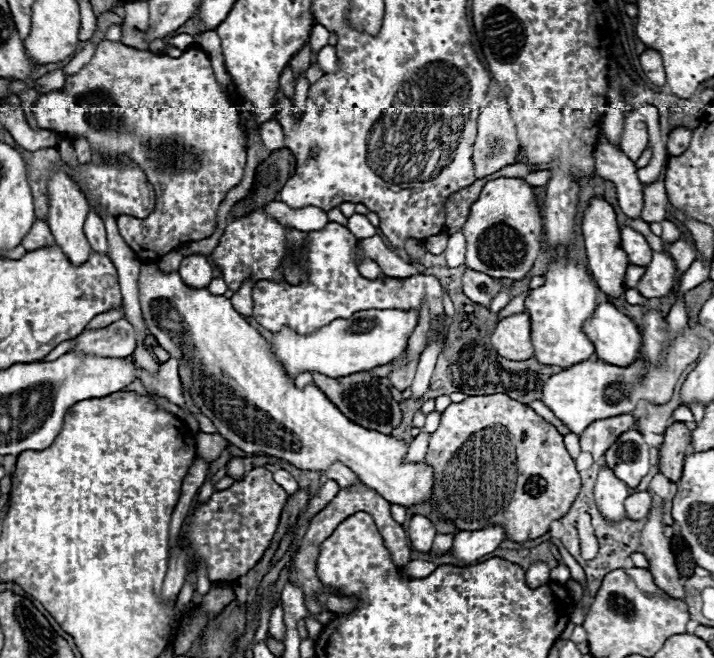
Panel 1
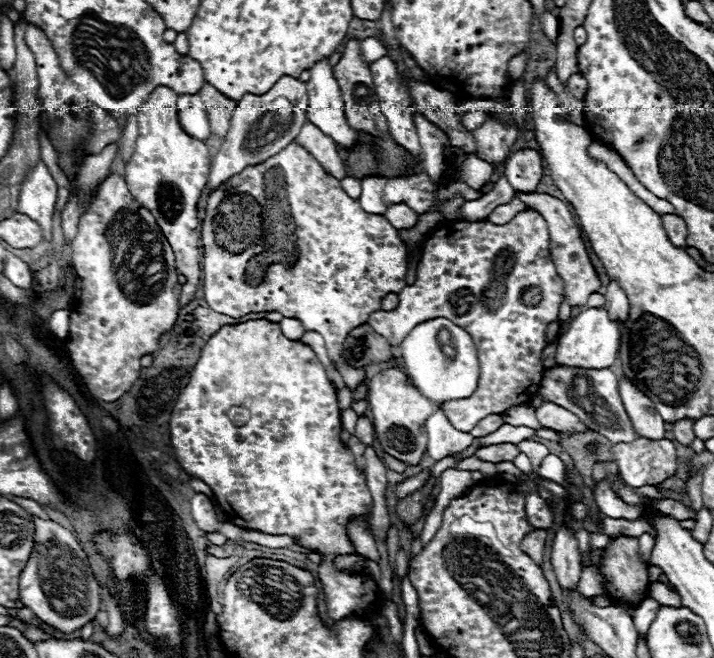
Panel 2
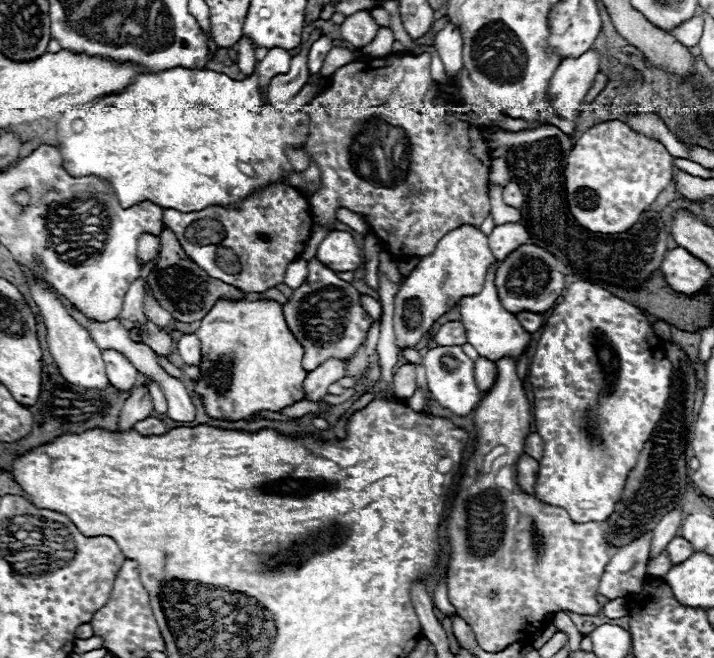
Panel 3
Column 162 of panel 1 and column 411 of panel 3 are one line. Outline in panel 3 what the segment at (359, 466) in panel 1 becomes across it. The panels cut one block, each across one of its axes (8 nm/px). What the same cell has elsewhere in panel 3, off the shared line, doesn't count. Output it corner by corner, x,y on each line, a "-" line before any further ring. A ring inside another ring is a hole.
462,226
444,236
430,256
420,258
418,266
402,282
394,300
394,336
398,354
402,348
414,348
420,338
432,328
432,324
452,310
460,298
476,296
482,290
484,276
494,256
488,248
488,238
474,226

